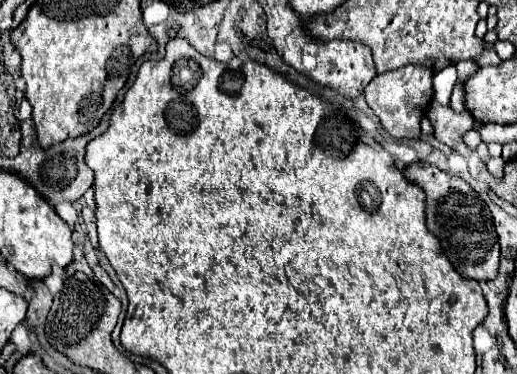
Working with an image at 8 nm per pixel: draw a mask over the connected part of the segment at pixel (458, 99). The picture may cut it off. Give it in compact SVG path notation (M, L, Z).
M456 83L456 85L454 85L454 91L452 91L452 97L450 97L450 109L452 109L452 111L458 111L458 113L466 111L464 95L466 95L466 93L464 93L462 83Z

